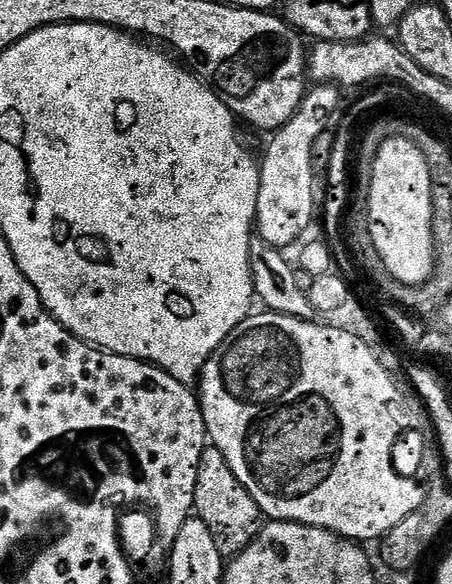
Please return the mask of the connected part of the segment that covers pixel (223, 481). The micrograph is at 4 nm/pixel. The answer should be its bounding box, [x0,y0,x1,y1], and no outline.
[194,446,262,557]

